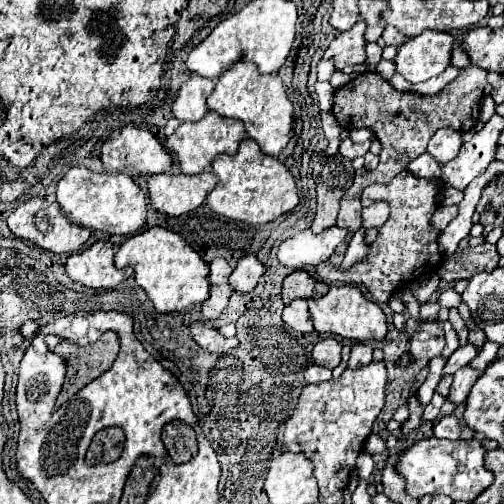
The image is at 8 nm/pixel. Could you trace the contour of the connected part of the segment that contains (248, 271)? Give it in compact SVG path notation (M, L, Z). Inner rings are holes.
M246 255L236 263L230 275L230 285L238 293L250 293L258 285L262 273L264 273L264 265L254 255Z

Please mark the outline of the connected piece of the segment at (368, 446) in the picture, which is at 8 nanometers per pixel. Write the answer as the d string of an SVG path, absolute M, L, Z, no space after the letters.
M371 434L365 443L365 451L371 455L381 454L385 451L385 442L376 434Z

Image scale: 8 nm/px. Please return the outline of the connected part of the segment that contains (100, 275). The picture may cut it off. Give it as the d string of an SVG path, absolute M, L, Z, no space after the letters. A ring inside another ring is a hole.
M96 241L82 253L74 253L66 261L66 273L72 281L84 287L116 287L132 275L130 267L116 269L114 247L108 241Z

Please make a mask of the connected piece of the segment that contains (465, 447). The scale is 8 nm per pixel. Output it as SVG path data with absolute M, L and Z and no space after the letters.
M422 439L402 451L396 461L396 473L406 481L406 493L422 499L424 495L444 493L452 501L474 501L492 481L494 475L484 469L484 447L478 439L448 441L448 439Z

